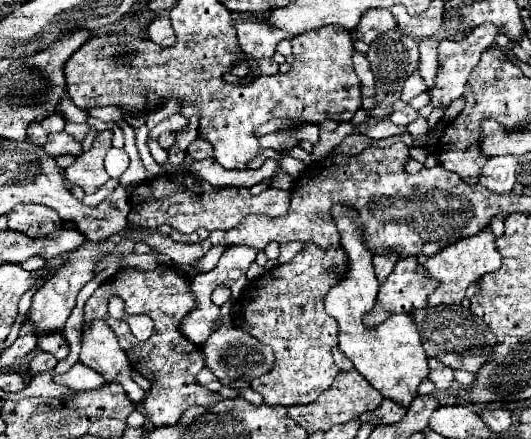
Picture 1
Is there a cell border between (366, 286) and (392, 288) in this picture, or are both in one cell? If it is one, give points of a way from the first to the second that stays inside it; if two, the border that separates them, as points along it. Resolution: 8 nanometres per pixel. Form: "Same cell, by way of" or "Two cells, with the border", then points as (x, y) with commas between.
Two cells, with the border (379, 285), (374, 307), (370, 312), (364, 314), (363, 317), (363, 323), (368, 328), (379, 326), (392, 315), (409, 313)

